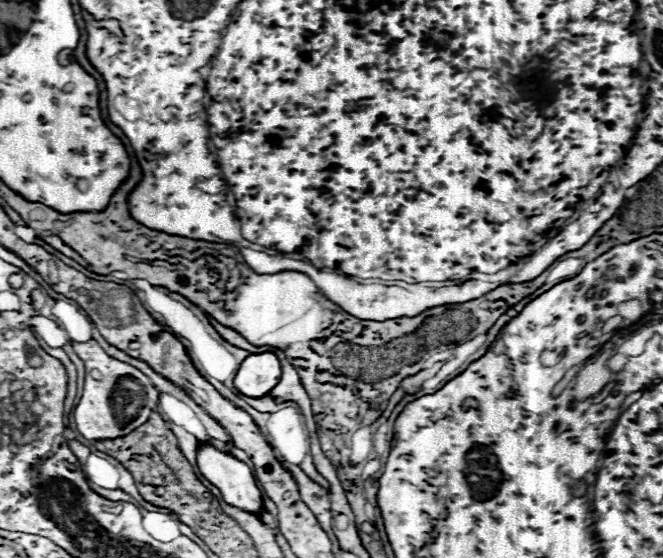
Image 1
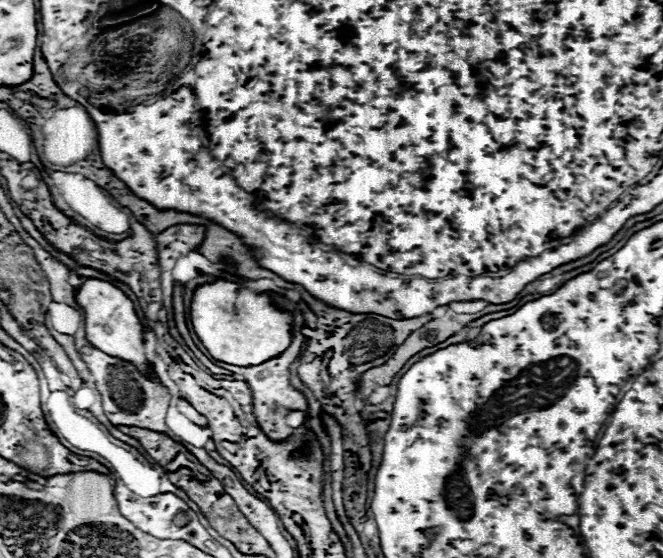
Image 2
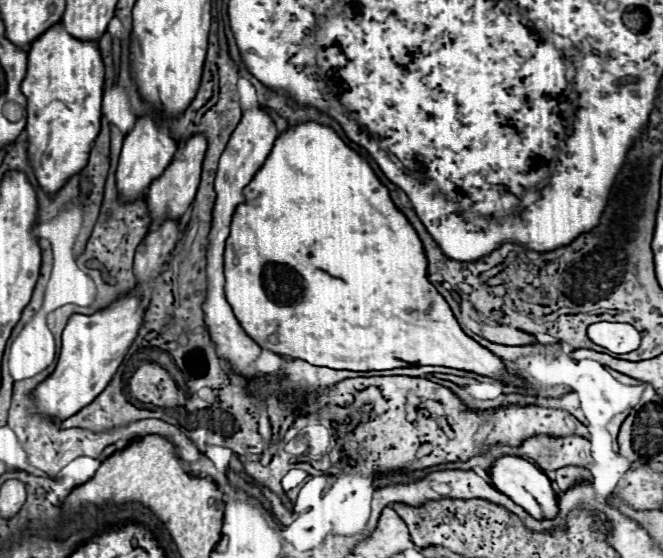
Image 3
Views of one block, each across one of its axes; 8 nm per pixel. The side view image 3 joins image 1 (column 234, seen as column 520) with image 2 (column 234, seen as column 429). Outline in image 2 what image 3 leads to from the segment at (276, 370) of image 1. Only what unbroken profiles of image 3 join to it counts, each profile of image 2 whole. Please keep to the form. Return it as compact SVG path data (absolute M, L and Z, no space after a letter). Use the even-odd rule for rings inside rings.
M218 278L214 282L204 282L196 286L190 302L190 322L200 338L200 342L206 346L212 358L222 360L232 366L256 366L266 360L272 360L280 356L290 344L292 344L292 324L294 324L294 314L288 310L278 308L272 298L264 292L254 292L240 282L228 280L228 278Z

